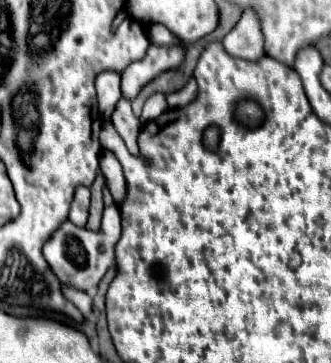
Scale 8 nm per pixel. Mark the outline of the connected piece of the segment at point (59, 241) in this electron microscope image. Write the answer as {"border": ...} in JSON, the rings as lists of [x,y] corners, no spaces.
{"border":[[[110,205],[104,209],[104,217],[102,217],[102,225],[98,231],[88,231],[84,227],[76,227],[70,221],[64,221],[54,235],[50,235],[48,243],[44,243],[44,259],[48,261],[52,273],[68,285],[74,285],[82,291],[94,293],[94,289],[98,287],[100,279],[104,277],[104,273],[116,265],[114,259],[114,245],[120,237],[120,211],[118,207]]]}

